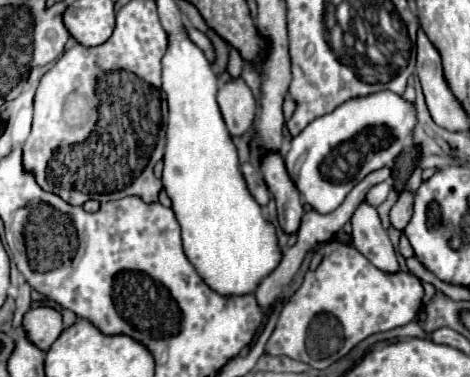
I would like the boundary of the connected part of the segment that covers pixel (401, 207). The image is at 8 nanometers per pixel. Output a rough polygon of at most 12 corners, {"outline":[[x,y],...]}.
{"outline":[[402,191],[390,225],[402,231],[412,217],[412,193]]}

